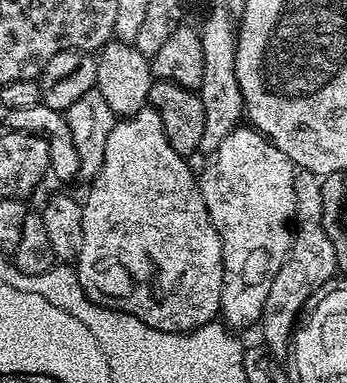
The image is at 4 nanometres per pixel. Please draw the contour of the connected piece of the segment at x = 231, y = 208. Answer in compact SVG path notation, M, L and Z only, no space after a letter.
M253 127L232 130L220 143L220 147L213 150L211 157L214 158L211 159L210 166L200 173L200 184L210 218L222 240L220 313L235 330L243 331L249 325L257 326L261 322L268 291L272 291L272 279L276 279L290 251L292 222L297 210L296 192L293 190L296 166L288 159L288 155L284 155L284 151L280 151L280 147L273 145L263 133Z

